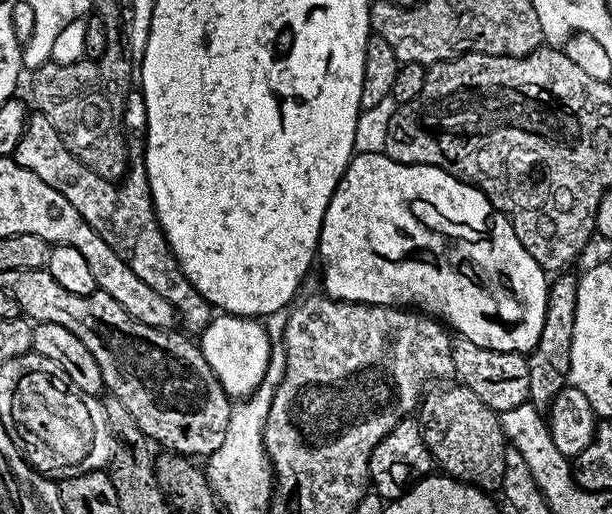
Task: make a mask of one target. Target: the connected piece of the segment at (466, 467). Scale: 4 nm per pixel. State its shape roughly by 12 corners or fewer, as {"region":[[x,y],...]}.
{"region":[[471,389],[419,404],[421,436],[444,474],[493,493],[507,440]]}

